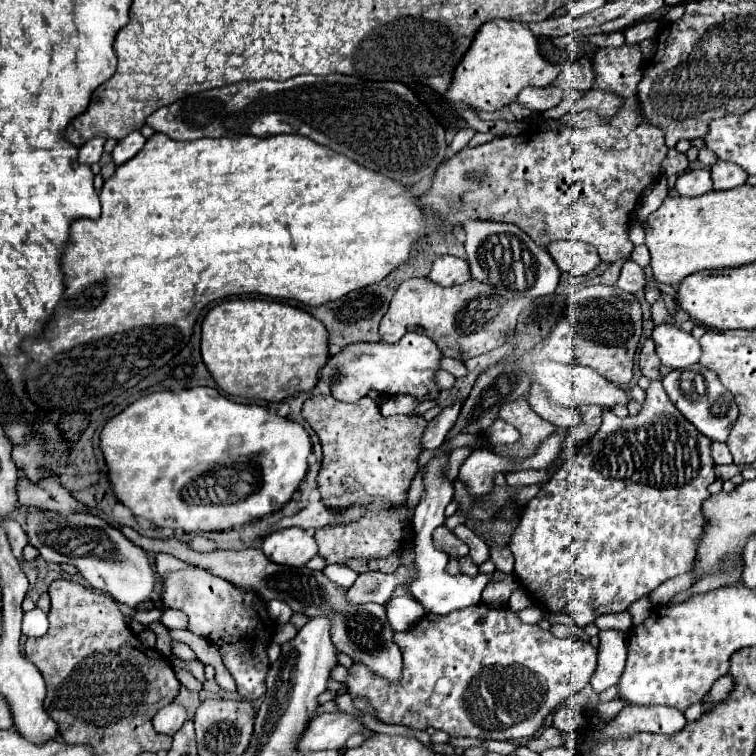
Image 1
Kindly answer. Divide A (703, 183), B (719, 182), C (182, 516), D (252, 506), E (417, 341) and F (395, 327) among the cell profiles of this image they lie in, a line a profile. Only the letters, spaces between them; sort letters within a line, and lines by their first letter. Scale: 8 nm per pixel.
A
B
C D
E
F

